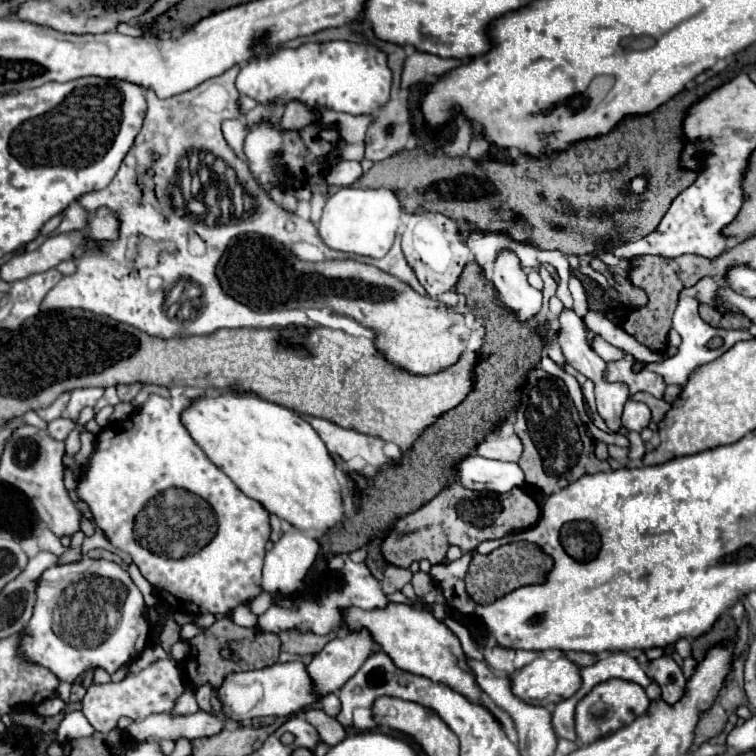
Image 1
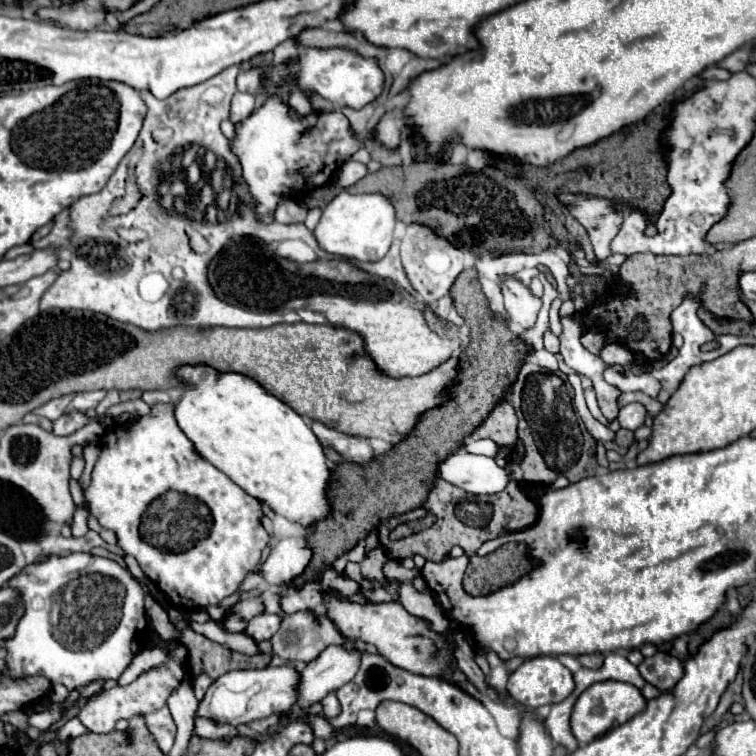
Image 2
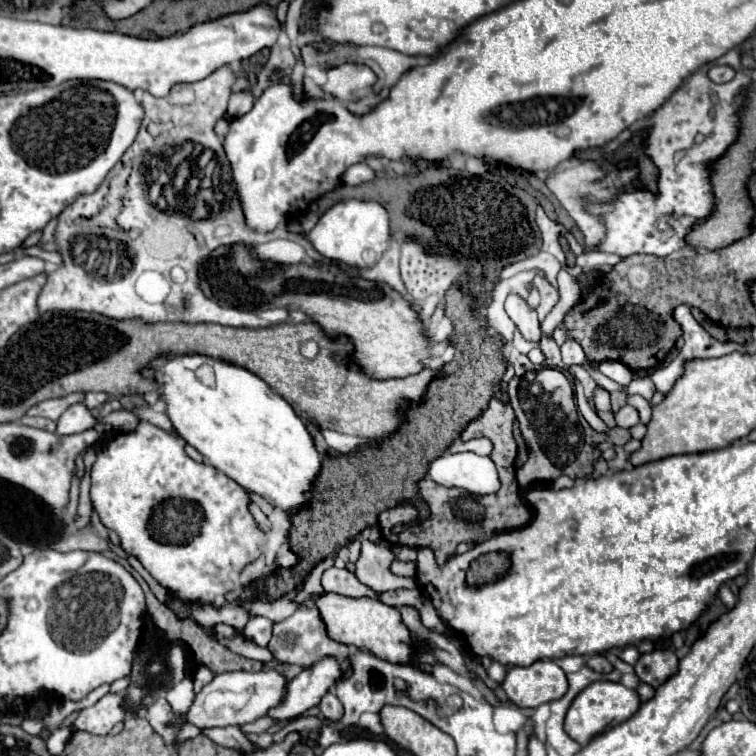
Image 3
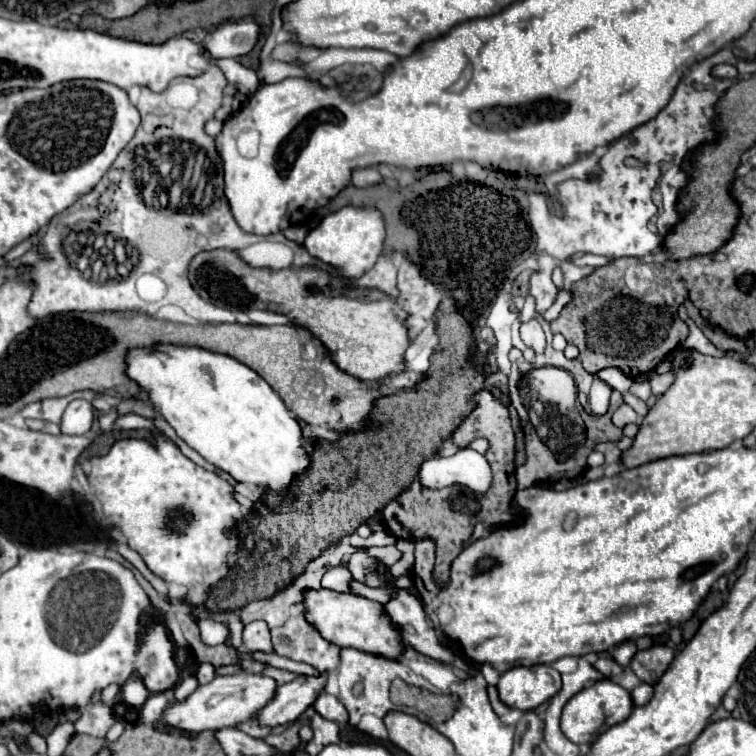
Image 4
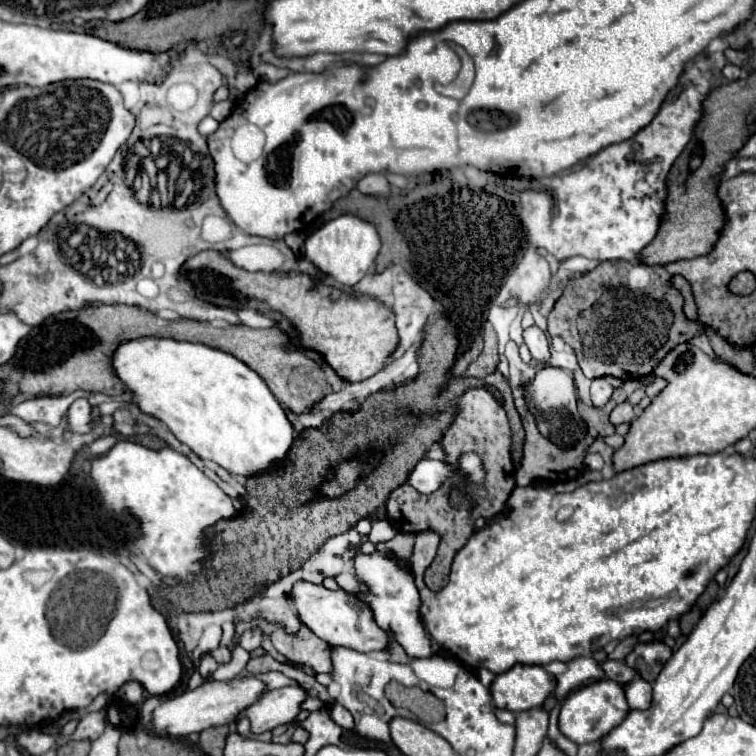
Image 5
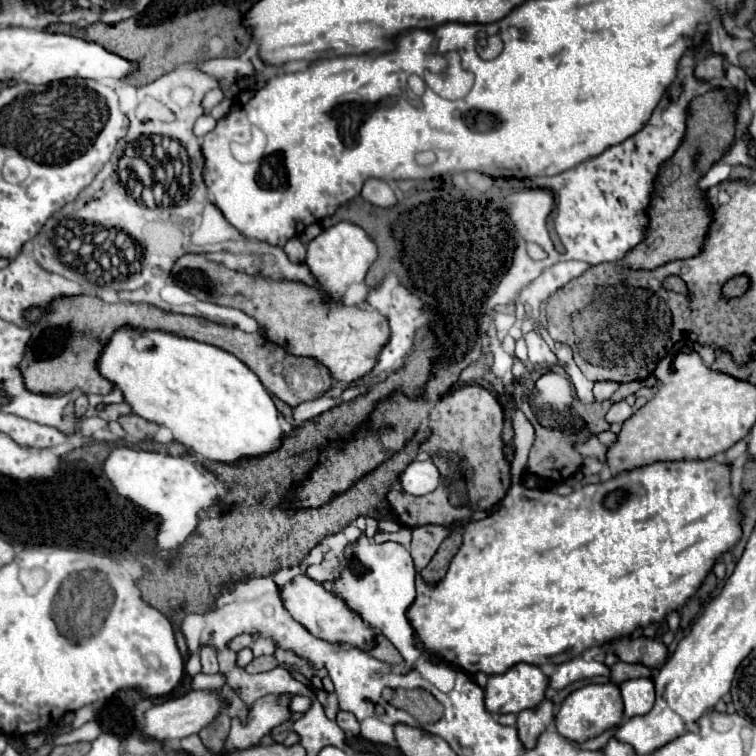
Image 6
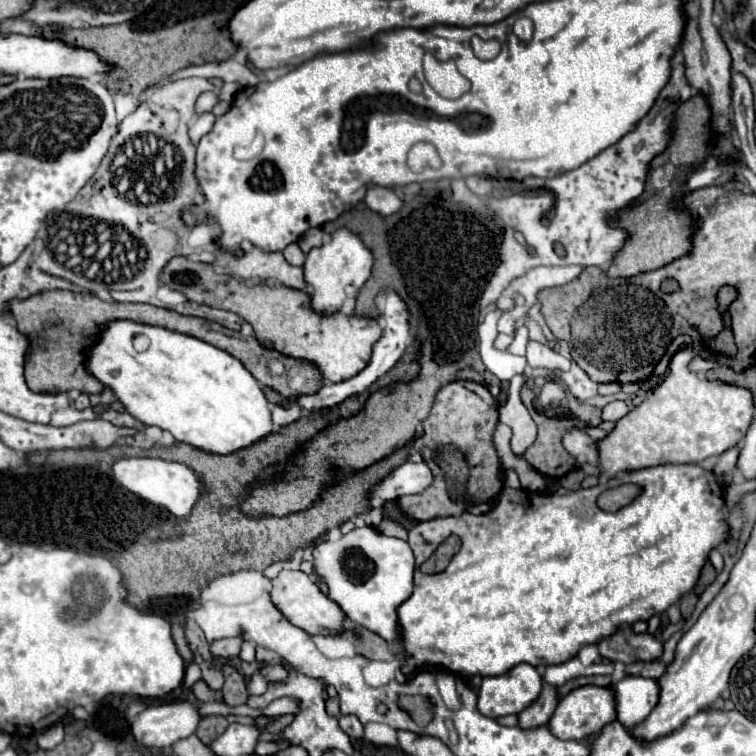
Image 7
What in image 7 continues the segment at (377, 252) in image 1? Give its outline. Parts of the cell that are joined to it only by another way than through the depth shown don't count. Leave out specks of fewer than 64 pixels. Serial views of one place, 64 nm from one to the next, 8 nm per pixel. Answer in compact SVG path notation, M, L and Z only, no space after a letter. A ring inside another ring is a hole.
M338 228L328 242L324 242L318 248L312 248L304 262L304 274L308 284L312 286L312 308L316 312L336 312L342 308L342 302L346 300L346 286L364 286L364 282L370 278L374 256L370 248L362 242L362 238L348 228Z

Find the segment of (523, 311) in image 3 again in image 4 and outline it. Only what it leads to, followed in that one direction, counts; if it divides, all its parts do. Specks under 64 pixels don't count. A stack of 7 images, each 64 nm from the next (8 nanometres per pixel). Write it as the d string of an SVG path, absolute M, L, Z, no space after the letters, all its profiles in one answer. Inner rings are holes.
M532 318L530 322L522 322L520 324L520 336L524 340L526 346L530 346L536 354L542 354L546 348L546 338L544 338L544 330L538 324L536 318Z

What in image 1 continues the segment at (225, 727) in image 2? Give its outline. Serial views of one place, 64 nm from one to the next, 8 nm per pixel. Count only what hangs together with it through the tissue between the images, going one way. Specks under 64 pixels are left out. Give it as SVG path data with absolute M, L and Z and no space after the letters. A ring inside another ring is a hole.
M202 710L180 716L174 712L160 712L160 714L150 714L144 720L136 720L126 728L126 734L136 740L196 740L196 738L206 738L224 728L222 718L210 716Z

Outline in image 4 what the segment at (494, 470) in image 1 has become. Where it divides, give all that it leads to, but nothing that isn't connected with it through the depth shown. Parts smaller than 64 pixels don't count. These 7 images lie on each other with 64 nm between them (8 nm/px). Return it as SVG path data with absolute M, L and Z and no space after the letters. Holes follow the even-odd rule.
M464 448L450 458L434 456L426 460L420 468L418 480L426 488L446 488L460 484L470 488L472 492L484 494L492 486L492 468L486 456Z

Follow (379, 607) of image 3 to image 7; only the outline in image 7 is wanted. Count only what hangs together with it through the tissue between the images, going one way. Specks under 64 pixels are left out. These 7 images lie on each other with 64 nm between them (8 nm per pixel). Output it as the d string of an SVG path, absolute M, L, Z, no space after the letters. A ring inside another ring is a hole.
M292 570L280 572L280 576L272 580L272 602L284 612L284 616L288 616L288 620L292 620L294 626L304 628L312 636L314 634L338 636L340 632L344 632L346 614L336 602L332 602L326 594L322 594L316 582L304 572L292 572Z

